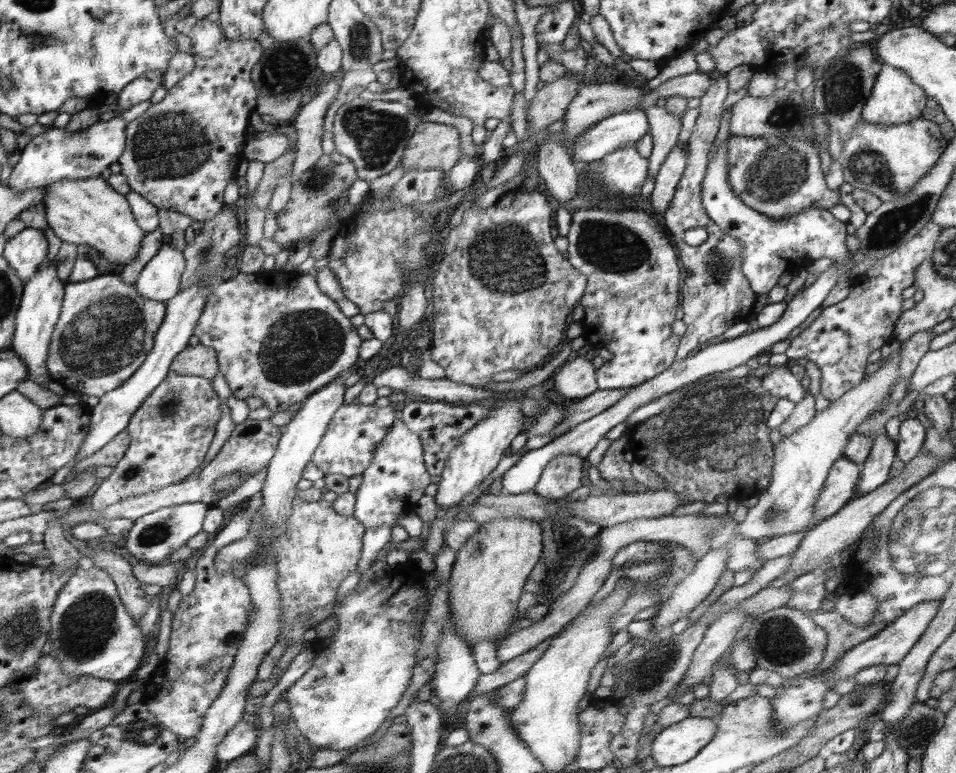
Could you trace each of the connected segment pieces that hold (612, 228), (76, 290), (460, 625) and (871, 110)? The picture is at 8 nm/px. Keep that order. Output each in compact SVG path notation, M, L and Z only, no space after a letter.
M574 208L570 210L572 216L571 228L569 229L568 251L566 256L569 258L570 265L584 273L588 278L588 290L581 296L581 303L579 304L584 308L584 317L580 320L582 330L581 335L586 340L586 344L591 345L593 348L605 348L612 353L612 358L605 362L599 370L597 370L596 380L600 390L620 390L620 388L632 388L645 383L647 380L653 379L654 376L662 374L667 368L670 368L676 362L676 350L679 350L681 344L681 337L672 334L670 326L674 322L674 314L678 310L678 296L680 296L680 287L682 278L680 278L680 266L678 266L678 258L676 258L676 250L670 244L670 238L666 236L666 232L662 230L662 226L658 224L656 218L652 218L652 214L646 214L643 209L638 210L624 210L620 212L609 212L599 208Z
M108 273L82 283L66 283L60 318L49 352L49 372L68 391L104 396L136 374L153 348L166 303L148 300L119 275Z
M500 518L480 523L474 536L468 538L466 544L460 547L447 584L449 592L448 614L454 623L454 629L458 631L458 635L462 635L472 646L481 642L482 639L494 639L496 644L500 642L498 638L512 624L512 618L514 618L514 612L518 606L518 598L522 594L522 586L528 580L532 568L538 564L542 550L544 550L542 528L540 528L538 521Z
M883 64L876 77L871 94L862 108L862 121L876 124L902 124L913 122L914 119L921 118L926 106L926 94L921 85L914 84L909 73L901 68Z

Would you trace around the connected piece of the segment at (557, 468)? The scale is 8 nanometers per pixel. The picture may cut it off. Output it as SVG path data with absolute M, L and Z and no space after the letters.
M558 455L546 465L534 492L552 500L562 499L582 485L586 458L580 455Z

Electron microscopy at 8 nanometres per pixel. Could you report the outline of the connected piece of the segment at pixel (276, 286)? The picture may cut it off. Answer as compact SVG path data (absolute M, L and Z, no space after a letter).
M236 271L234 276L214 288L194 328L200 345L214 348L218 368L224 375L232 394L244 399L248 396L262 398L272 412L286 412L299 406L313 392L344 372L351 370L360 356L364 343L357 328L350 324L350 317L342 312L338 303L322 292L317 278L297 271L260 271L254 275Z

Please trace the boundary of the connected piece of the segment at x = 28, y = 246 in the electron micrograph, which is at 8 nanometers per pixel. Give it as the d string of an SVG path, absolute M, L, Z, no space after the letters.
M26 228L7 245L4 257L13 268L16 268L23 284L36 275L46 258L48 242L42 234L43 231Z

